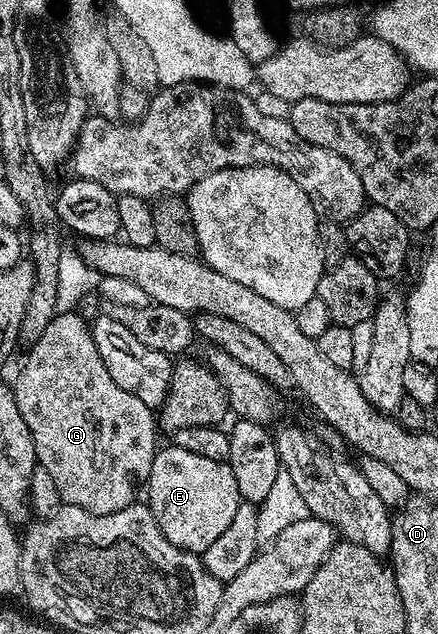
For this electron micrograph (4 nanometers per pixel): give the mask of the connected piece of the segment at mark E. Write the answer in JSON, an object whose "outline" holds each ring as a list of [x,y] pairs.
{"outline":[[[173,444],[164,446],[155,453],[152,460],[150,479],[144,487],[144,498],[145,494],[147,498],[145,501],[154,513],[156,524],[160,524],[160,532],[164,532],[164,536],[168,536],[168,540],[176,544],[176,548],[201,556],[226,531],[228,524],[236,516],[236,508],[243,505],[240,488],[236,488],[236,476],[232,476],[229,462],[208,460],[207,457],[198,456]]]}

